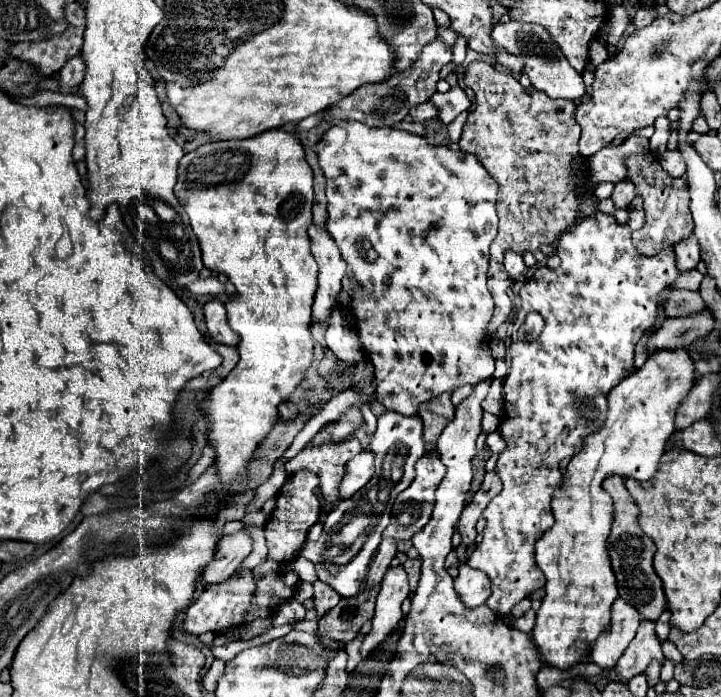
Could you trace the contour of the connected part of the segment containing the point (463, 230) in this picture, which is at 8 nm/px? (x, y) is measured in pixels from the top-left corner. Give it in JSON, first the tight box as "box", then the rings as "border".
{"box":[317,121,497,415],"border":[[[337,121],[325,137],[317,143],[319,165],[327,179],[327,231],[331,239],[337,243],[345,263],[347,263],[347,277],[343,279],[343,289],[339,293],[339,303],[347,305],[357,319],[357,333],[363,345],[367,359],[375,367],[375,381],[377,391],[375,397],[383,403],[389,411],[397,411],[401,415],[415,415],[419,405],[445,393],[453,391],[461,385],[477,385],[489,379],[495,371],[495,361],[491,357],[491,349],[485,343],[485,329],[493,315],[493,299],[487,291],[487,261],[489,261],[489,245],[497,235],[497,183],[489,177],[485,167],[477,161],[475,155],[453,151],[449,147],[435,147],[427,143],[425,137],[391,129],[391,127],[367,127],[365,123],[357,121]]]}

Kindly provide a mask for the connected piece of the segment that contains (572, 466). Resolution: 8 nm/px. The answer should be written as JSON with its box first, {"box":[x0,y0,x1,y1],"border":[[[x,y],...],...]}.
{"box":[533,349,693,669],"border":[[[683,349],[653,353],[639,371],[611,389],[603,427],[591,433],[583,449],[569,461],[551,501],[555,525],[535,543],[535,561],[547,577],[547,595],[537,611],[533,641],[549,665],[567,669],[583,661],[591,643],[607,629],[611,605],[619,597],[607,553],[613,499],[601,489],[603,479],[619,475],[649,481],[655,475],[665,441],[675,431],[675,411],[693,383],[693,361]]]}

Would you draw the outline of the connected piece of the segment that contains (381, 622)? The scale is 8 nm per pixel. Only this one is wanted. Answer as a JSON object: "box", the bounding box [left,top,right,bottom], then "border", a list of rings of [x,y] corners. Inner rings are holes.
{"box":[361,565,409,657],"border":[[[401,565],[391,567],[381,581],[381,591],[379,591],[379,597],[377,597],[377,607],[375,607],[375,617],[371,619],[373,627],[363,637],[361,657],[367,657],[369,653],[373,653],[399,627],[399,621],[403,619],[401,603],[407,597],[409,597],[409,585],[407,585],[405,569]]]}

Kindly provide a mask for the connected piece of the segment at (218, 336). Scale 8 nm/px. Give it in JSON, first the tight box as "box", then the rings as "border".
{"box":[205,301,239,347],"border":[[[221,301],[205,303],[205,323],[213,341],[233,347],[239,343],[239,335],[227,323],[227,311]]]}

